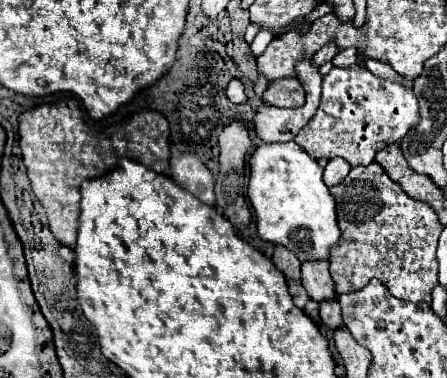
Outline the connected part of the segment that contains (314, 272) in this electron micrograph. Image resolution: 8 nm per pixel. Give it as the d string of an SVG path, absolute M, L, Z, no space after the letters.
M307 260L301 262L301 282L305 290L309 292L313 302L321 302L327 298L335 298L335 286L329 274L329 262L327 260Z

